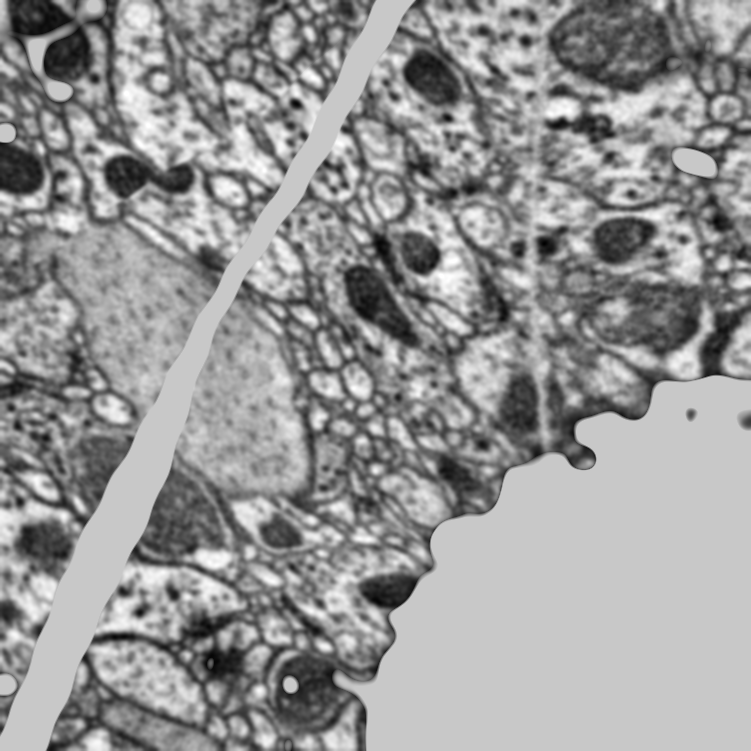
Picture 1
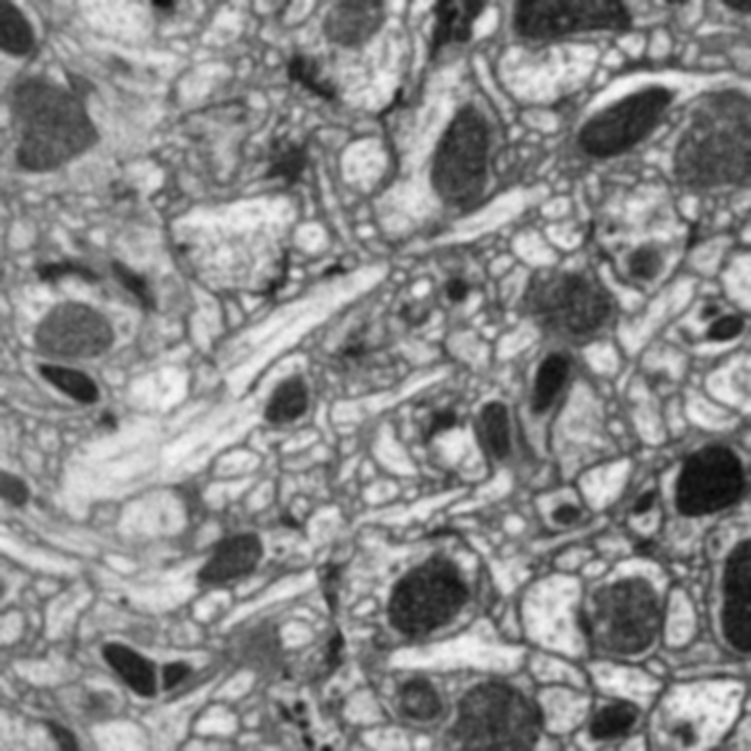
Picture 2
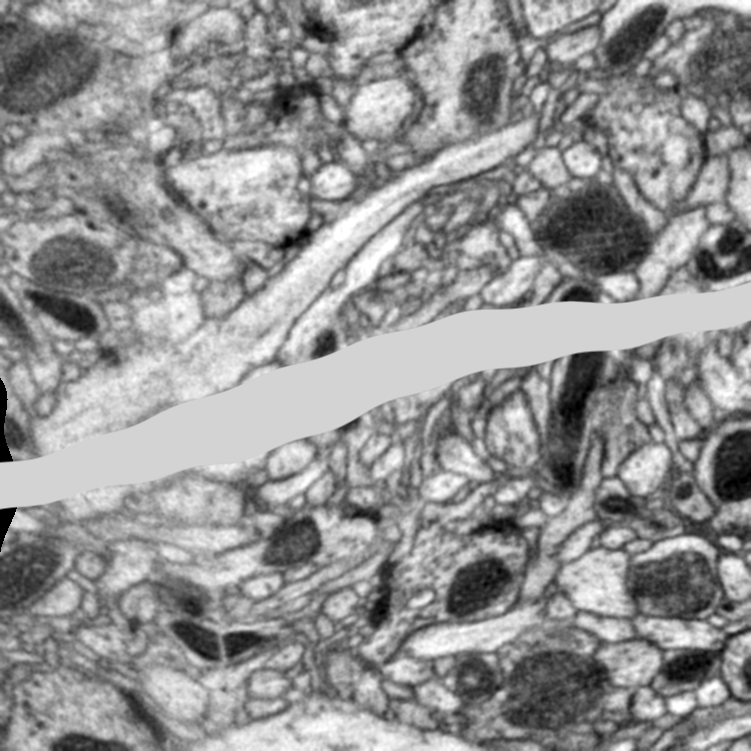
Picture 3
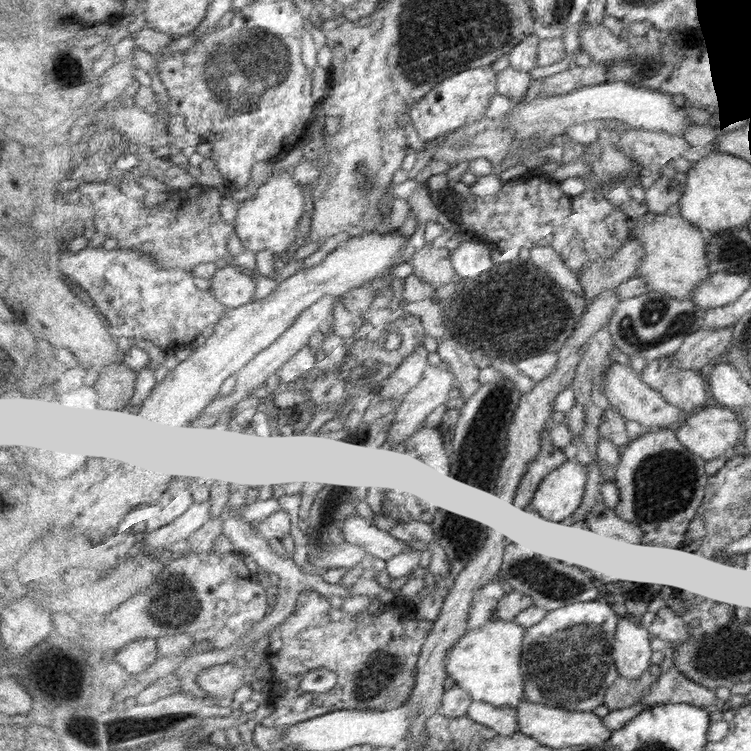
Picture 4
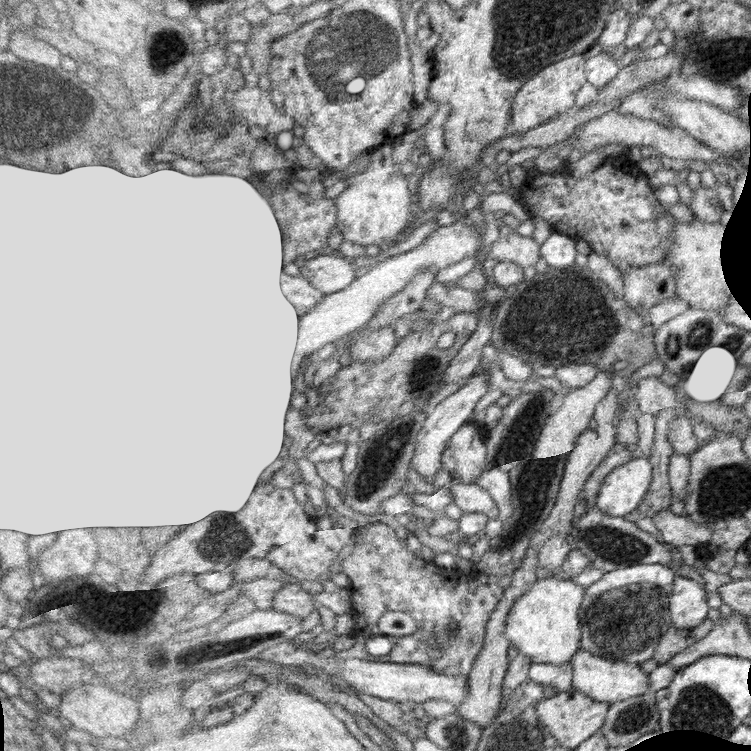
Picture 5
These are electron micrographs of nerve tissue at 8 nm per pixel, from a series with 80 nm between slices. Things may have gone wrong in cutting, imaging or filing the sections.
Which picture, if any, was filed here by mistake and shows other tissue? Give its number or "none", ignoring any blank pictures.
1

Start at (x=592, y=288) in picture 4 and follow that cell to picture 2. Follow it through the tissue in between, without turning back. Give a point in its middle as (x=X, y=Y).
(x=707, y=256)

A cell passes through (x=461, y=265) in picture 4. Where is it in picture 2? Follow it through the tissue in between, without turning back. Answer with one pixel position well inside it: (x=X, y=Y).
(x=568, y=236)

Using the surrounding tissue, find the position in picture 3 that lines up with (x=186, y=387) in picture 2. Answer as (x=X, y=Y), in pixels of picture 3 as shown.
(x=197, y=316)

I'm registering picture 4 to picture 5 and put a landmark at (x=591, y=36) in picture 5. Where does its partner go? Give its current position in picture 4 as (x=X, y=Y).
(x=499, y=47)

